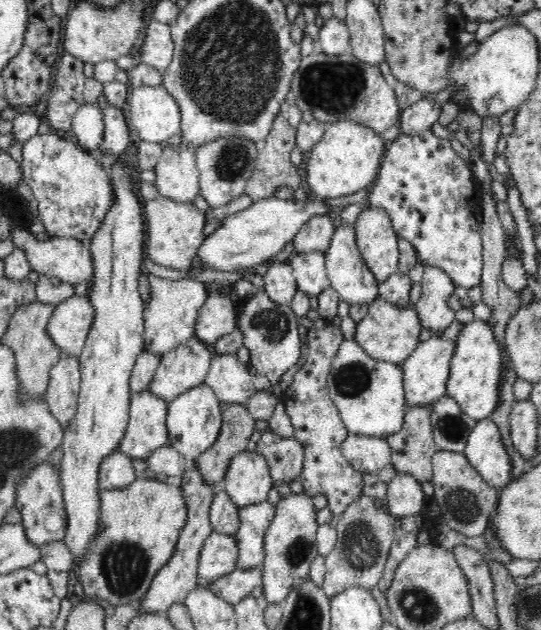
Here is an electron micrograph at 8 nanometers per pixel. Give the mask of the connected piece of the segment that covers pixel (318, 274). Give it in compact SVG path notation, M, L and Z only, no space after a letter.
M293 253L287 263L292 267L297 289L306 296L318 296L324 289L331 287L326 274L325 253Z

